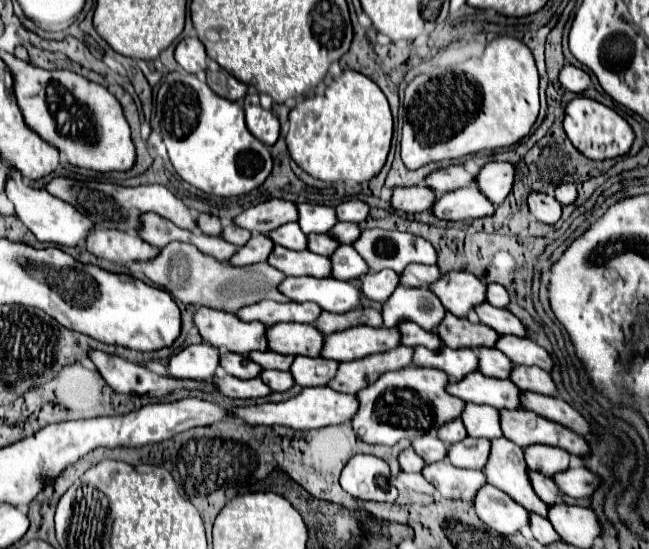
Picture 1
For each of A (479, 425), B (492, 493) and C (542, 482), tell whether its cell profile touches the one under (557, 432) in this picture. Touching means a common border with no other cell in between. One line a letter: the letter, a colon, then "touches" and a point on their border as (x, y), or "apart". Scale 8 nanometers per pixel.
A: touches (500, 424)
B: apart
C: apart

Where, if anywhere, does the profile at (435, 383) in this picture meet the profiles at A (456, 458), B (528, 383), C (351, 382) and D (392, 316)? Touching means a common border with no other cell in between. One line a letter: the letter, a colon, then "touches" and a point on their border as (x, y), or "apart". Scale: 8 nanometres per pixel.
A: apart
B: apart
C: touches (381, 375)
D: apart

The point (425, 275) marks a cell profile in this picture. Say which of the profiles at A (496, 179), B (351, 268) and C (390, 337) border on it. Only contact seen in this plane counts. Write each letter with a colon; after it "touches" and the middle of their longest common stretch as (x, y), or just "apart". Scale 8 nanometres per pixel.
A: apart
B: apart
C: apart

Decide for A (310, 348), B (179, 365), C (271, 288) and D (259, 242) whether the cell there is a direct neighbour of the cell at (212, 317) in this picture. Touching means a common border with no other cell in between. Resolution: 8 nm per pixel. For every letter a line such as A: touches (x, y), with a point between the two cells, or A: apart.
A: touches (267, 338)
B: touches (213, 345)
C: touches (216, 309)
D: apart

